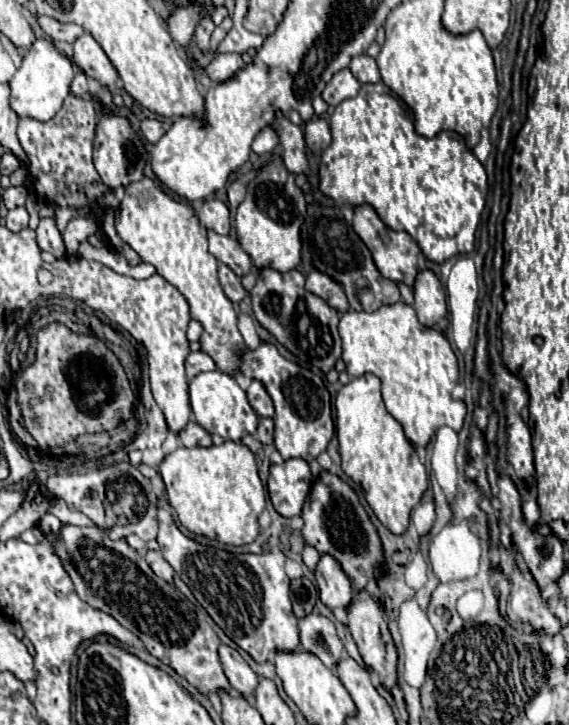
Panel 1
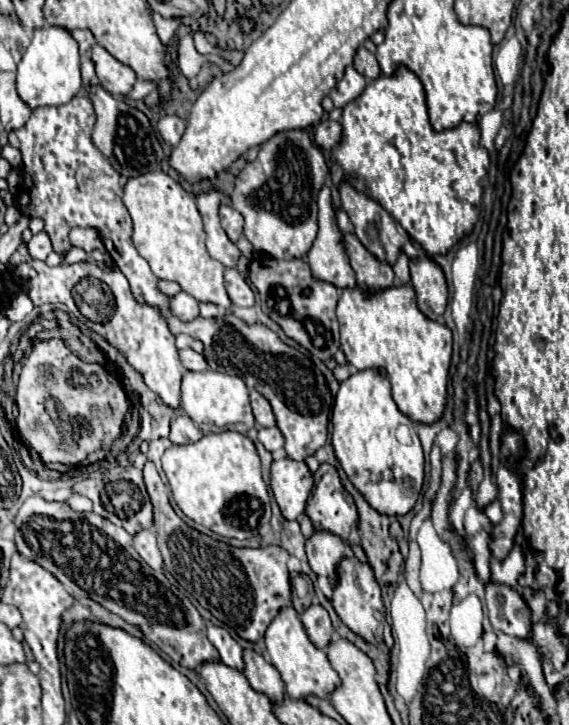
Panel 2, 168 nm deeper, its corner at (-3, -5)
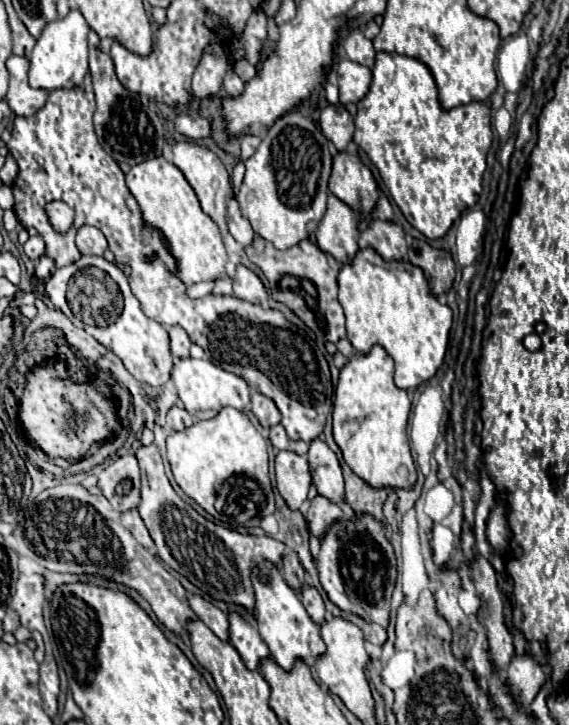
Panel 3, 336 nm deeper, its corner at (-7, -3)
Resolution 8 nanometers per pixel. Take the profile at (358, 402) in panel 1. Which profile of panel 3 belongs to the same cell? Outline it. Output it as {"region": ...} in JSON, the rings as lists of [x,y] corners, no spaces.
{"region":[[[373,345],[369,353],[353,355],[347,365],[341,369],[339,383],[335,389],[335,401],[333,401],[333,437],[339,449],[343,451],[345,463],[361,479],[367,483],[373,483],[373,487],[413,487],[417,479],[415,463],[409,451],[407,441],[407,419],[411,411],[411,399],[405,389],[399,389],[393,383],[393,359],[387,355],[387,351],[381,345]]]}

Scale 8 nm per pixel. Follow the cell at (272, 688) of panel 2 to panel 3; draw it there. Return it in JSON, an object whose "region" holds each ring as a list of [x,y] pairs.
{"region":[[[231,611],[227,617],[229,617],[229,643],[239,651],[241,659],[249,669],[259,669],[259,661],[263,657],[269,657],[265,641],[241,613]]]}

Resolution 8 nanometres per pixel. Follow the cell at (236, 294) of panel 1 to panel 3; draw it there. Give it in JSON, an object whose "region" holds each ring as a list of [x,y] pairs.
{"region":[[[239,265],[233,277],[233,293],[249,303],[257,303],[257,305],[267,305],[267,289],[263,285],[263,281],[257,277],[257,273],[253,273],[251,269],[247,269],[245,265]]]}

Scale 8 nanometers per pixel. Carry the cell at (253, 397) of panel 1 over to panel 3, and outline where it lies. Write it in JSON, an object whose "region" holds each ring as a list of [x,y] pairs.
{"region":[[[251,391],[251,411],[255,413],[255,417],[259,419],[259,423],[265,429],[269,429],[281,421],[281,413],[277,411],[275,403],[257,391]]]}

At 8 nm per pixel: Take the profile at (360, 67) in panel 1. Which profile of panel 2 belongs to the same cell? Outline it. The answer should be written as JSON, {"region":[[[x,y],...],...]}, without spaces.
{"region":[[[361,47],[361,49],[357,51],[357,57],[355,57],[355,61],[353,61],[353,67],[355,67],[365,79],[369,79],[369,81],[373,81],[373,79],[377,79],[377,77],[381,75],[381,67],[379,67],[375,55],[369,53],[365,47]]]}

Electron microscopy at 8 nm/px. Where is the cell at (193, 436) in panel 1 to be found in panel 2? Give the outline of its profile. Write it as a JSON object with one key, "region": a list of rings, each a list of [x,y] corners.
{"region":[[[179,413],[179,415],[173,417],[173,421],[171,421],[171,435],[169,435],[171,443],[175,443],[175,445],[187,445],[187,443],[199,441],[201,437],[203,437],[203,433],[193,423],[191,417],[187,417],[183,413]]]}

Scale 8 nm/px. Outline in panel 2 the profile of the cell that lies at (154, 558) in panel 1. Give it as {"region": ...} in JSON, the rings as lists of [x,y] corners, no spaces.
{"region":[[[145,529],[145,531],[137,533],[137,535],[133,537],[133,547],[137,549],[137,553],[145,559],[145,563],[147,563],[151,569],[161,571],[161,569],[165,567],[153,531],[147,531],[147,529]]]}

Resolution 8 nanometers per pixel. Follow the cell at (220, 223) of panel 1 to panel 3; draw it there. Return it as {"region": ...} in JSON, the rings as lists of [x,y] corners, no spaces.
{"region":[[[231,199],[227,203],[227,223],[229,223],[229,233],[235,237],[237,243],[241,243],[243,247],[249,247],[255,239],[255,231],[249,225],[249,221],[241,215],[239,205],[235,199]]]}

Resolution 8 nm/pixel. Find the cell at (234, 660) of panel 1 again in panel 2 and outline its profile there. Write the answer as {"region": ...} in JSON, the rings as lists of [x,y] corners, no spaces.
{"region":[[[209,625],[207,627],[207,635],[209,635],[209,641],[215,645],[215,649],[219,651],[221,655],[221,661],[237,671],[245,671],[245,661],[243,661],[243,651],[241,647],[237,645],[237,641],[223,629],[223,627],[215,627],[215,625]]]}

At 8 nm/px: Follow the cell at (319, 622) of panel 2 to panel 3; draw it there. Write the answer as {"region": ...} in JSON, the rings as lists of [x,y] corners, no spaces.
{"region":[[[307,583],[301,587],[301,603],[305,605],[309,617],[317,625],[321,625],[325,621],[325,605],[323,605],[323,599],[321,599],[321,595],[319,595],[319,591],[315,587],[311,587]]]}

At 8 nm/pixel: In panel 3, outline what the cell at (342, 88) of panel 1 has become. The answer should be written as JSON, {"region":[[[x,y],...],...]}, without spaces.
{"region":[[[341,59],[337,63],[337,85],[341,103],[359,103],[371,85],[371,69],[349,59]]]}

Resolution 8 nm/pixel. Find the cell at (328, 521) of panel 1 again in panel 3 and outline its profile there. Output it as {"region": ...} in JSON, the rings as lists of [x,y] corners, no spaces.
{"region":[[[317,437],[309,443],[309,465],[311,477],[317,491],[335,503],[343,499],[343,475],[337,455],[327,447],[327,443]]]}

